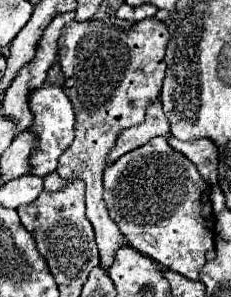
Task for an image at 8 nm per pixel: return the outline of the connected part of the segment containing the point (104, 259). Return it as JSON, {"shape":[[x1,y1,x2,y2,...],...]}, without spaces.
{"shape":[[157,17,143,19,129,29,107,25,101,19,69,21,59,37,59,63,65,75,63,89,75,109,75,139,59,157,59,175,67,181,85,181,87,219,93,225,101,255,101,267,109,269,115,251,125,243,117,225,109,219,103,203,103,169,107,153,115,147,119,133,139,125,147,107,157,101,165,79,165,49,169,31]]}

